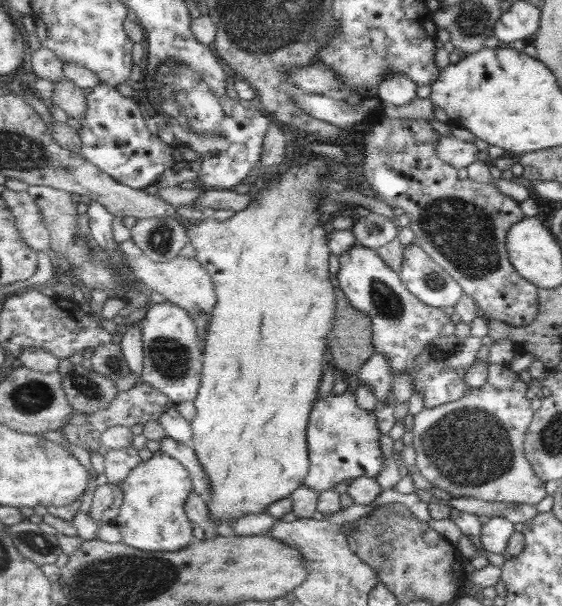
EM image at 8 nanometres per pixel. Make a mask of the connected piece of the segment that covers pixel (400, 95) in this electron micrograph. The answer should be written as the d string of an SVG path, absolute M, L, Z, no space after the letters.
M388 72L385 80L381 81L378 89L378 97L383 105L406 105L416 97L418 84L410 79L409 75L402 72Z

